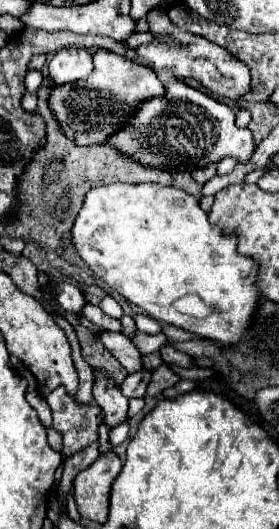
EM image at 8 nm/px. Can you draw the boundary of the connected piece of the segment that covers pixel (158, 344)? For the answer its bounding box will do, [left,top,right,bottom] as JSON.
[134,332,166,354]

